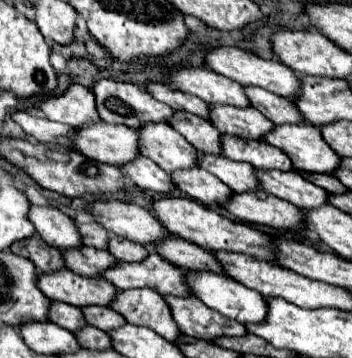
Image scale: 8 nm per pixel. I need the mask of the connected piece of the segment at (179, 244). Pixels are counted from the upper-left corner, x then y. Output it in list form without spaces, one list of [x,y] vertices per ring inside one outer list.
[[[169,237],[159,241],[153,247],[163,259],[167,259],[169,263],[187,269],[187,271],[211,271],[211,273],[221,273],[227,275],[223,271],[223,265],[219,265],[219,259],[215,259],[213,253],[195,247],[189,241],[183,241],[179,237]]]

